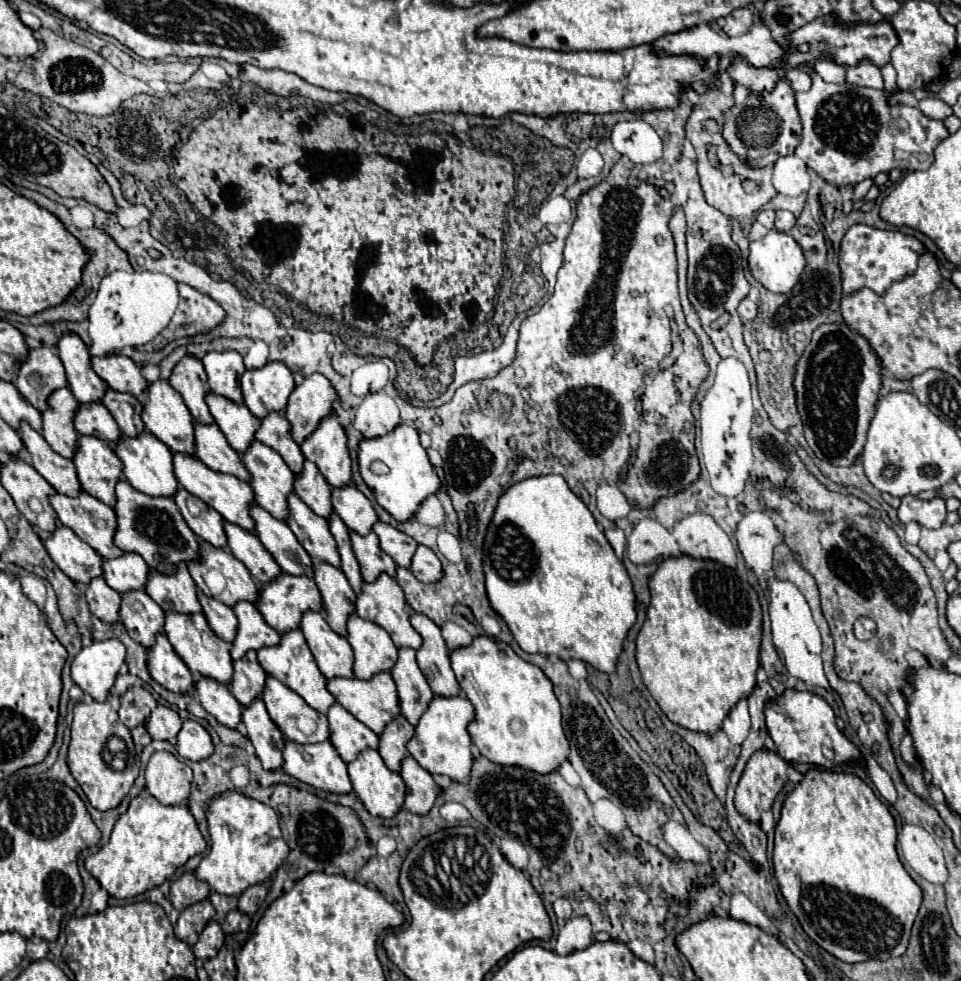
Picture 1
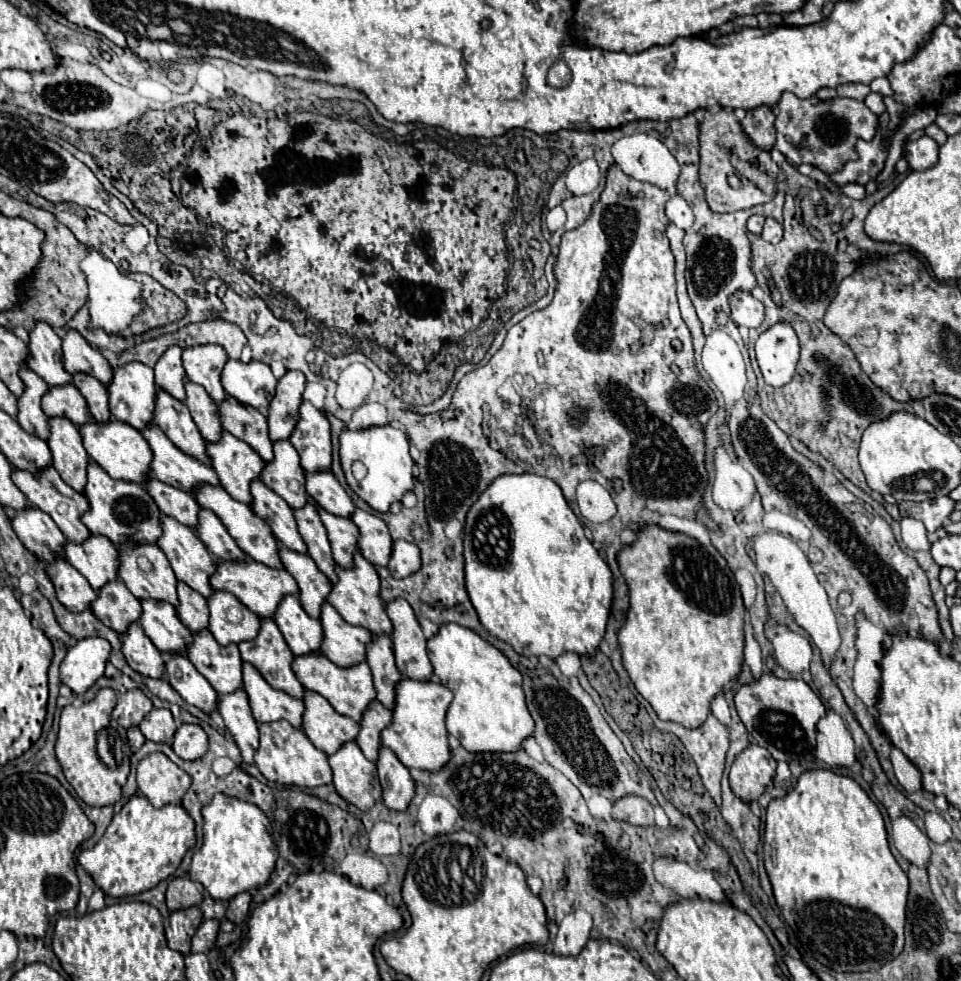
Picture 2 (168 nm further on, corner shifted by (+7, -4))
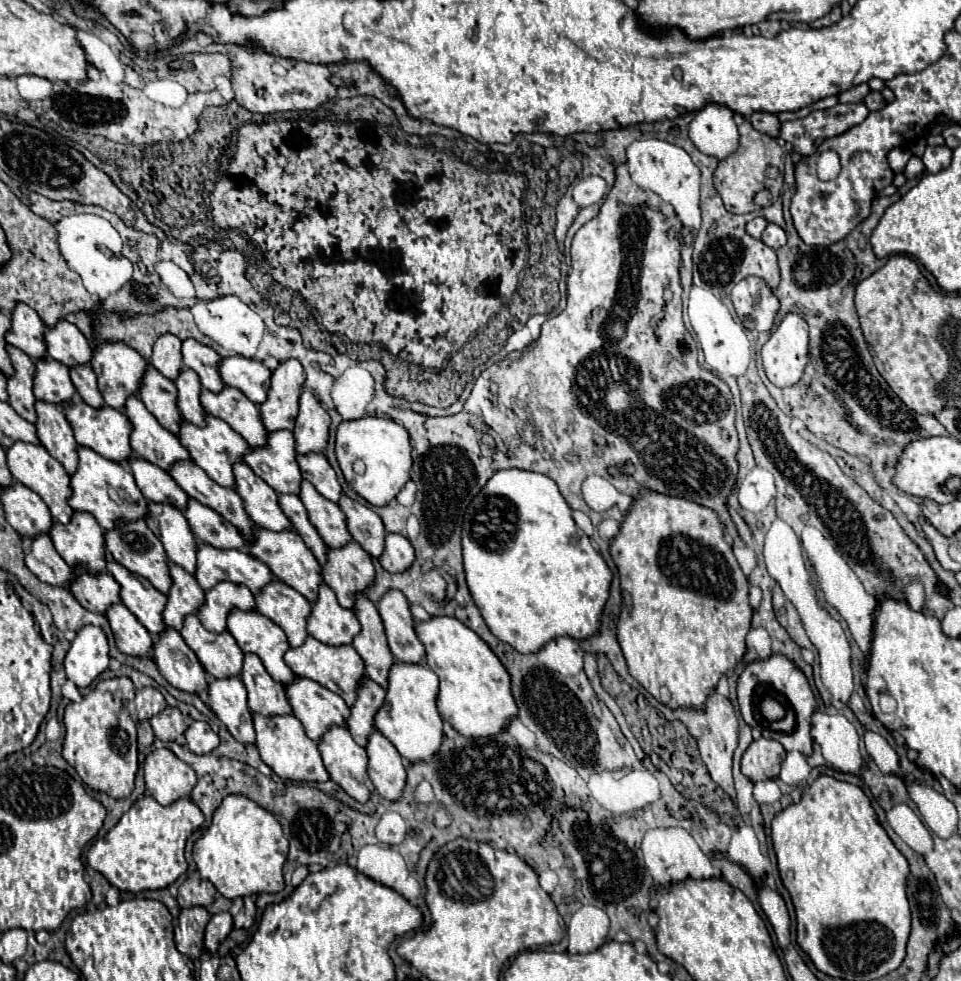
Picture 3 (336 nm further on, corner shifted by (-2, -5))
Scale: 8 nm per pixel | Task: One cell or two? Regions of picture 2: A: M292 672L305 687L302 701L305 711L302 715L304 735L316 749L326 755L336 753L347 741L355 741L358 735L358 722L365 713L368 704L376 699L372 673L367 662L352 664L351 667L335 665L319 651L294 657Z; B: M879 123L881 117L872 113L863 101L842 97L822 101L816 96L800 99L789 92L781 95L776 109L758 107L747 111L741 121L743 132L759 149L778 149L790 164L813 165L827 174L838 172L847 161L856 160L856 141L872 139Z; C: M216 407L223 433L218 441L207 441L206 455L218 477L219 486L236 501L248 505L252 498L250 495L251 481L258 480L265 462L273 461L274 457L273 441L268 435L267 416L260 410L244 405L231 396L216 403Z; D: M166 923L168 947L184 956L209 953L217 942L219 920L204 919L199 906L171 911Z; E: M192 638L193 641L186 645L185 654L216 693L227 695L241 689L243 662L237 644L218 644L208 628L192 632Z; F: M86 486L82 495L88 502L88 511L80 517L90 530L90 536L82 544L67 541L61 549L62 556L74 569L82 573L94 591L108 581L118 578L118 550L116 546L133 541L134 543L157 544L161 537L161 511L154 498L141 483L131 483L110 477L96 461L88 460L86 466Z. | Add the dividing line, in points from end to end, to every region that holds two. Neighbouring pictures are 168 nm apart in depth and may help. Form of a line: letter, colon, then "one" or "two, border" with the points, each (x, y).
A: two, border (305, 689), (318, 692), (338, 712), (350, 716), (357, 722)
B: two, border (776, 109), (774, 128), (774, 147)
C: two, border (223, 430), (225, 429), (239, 440), (243, 440), (264, 462)
D: two, border (204, 919), (197, 926), (191, 939), (191, 952)
E: one
F: two, border (90, 533), (93, 532), (105, 536), (115, 546)

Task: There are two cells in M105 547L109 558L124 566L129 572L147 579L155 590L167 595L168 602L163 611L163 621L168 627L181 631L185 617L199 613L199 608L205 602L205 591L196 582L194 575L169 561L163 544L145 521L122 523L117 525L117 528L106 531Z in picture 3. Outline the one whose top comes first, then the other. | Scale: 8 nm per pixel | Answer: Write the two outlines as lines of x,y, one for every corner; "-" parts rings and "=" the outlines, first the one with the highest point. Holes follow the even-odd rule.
145,521
122,523
117,528
105,532
105,547
109,558
112,558
137,576
147,579
148,582
162,594
169,595
173,579
169,571
169,558
163,548
163,544
153,531
149,529
=
169,561
169,571
173,579
171,591
167,595
167,606
163,611
163,621
168,627
181,631
185,617
197,615
205,602
205,591
181,566

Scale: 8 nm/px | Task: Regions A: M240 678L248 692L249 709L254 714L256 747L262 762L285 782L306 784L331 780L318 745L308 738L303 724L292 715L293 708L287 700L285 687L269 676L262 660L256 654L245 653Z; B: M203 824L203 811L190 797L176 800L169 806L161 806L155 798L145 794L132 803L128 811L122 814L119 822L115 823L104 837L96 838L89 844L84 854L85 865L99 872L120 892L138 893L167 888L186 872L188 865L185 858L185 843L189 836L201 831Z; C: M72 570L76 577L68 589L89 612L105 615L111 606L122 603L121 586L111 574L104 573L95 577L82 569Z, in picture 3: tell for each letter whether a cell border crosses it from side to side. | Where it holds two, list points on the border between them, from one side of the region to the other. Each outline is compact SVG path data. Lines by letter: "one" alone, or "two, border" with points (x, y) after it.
A: two, border (254, 715), (256, 713), (265, 716), (291, 715)
B: one
C: one

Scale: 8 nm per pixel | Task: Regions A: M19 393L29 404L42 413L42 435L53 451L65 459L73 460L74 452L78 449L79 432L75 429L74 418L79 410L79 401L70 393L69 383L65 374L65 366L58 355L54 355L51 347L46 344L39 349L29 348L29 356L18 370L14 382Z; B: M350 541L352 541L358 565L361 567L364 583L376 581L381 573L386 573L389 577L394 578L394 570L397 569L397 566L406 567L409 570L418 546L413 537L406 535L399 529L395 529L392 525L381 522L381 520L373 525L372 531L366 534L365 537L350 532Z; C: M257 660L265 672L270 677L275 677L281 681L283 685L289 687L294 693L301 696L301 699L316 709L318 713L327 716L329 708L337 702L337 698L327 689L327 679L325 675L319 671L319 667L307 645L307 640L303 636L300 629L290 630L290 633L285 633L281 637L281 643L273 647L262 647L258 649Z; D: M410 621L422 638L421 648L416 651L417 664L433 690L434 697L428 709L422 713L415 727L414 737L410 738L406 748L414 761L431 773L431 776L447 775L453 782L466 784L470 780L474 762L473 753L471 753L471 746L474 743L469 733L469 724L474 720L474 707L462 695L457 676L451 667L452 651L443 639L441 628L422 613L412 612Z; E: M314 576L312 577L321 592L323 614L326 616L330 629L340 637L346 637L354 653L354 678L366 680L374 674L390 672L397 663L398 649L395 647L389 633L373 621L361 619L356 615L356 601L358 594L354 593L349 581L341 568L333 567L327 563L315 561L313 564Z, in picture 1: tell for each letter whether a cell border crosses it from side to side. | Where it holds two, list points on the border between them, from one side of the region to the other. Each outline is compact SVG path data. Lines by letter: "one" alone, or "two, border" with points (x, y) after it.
A: two, border (67, 388), (56, 389), (46, 399), (49, 407), (42, 414)
B: two, border (372, 529), (377, 536), (380, 548), (398, 565)
C: one
D: two, border (461, 694), (456, 696), (434, 696)
E: two, border (355, 614), (352, 613), (346, 619), (346, 636)

